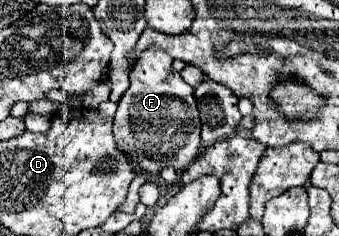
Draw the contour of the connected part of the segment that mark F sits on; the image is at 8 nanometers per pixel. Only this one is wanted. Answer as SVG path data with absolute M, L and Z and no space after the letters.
M150 47L146 53L142 53L136 61L136 65L130 69L130 87L118 101L118 109L114 113L114 139L128 157L132 157L132 165L136 171L142 171L150 177L158 177L164 167L174 167L178 171L188 169L192 161L202 153L200 149L200 117L198 107L194 99L194 89L180 77L178 71L172 67L172 57L164 53L162 49Z

